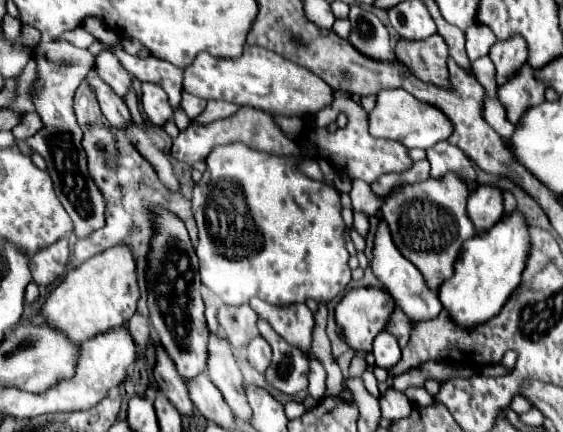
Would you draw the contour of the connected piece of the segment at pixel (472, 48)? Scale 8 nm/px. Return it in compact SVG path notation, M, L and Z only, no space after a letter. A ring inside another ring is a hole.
M475 22L467 32L465 32L465 40L467 40L467 58L469 62L475 62L477 58L489 54L489 48L495 44L495 34L489 32L489 26Z

